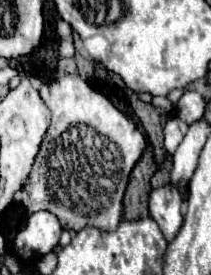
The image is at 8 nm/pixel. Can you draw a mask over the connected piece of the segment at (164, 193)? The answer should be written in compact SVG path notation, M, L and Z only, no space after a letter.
M174 185L152 189L150 193L150 217L162 229L162 235L172 241L182 227L182 197Z

